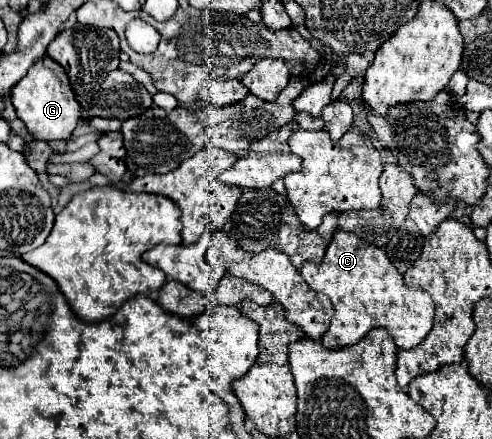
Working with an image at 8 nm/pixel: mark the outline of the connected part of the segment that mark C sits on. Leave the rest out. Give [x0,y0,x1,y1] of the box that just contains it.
[300,231,434,349]

